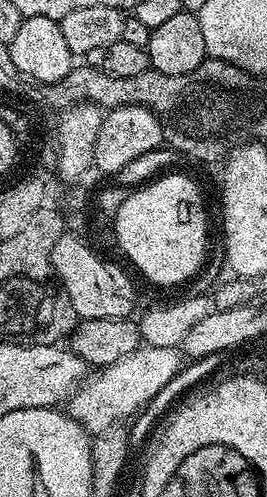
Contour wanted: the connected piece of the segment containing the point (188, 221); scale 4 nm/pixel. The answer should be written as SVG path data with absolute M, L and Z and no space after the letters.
M163 174L142 186L136 187L130 194L124 195L120 206L114 209L115 240L119 248L131 259L134 271L138 275L147 272L154 286L173 284L183 286L183 276L191 276L195 268L199 268L199 256L203 256L203 217L206 210L199 209L199 196L195 193L195 185L190 175L169 176Z

